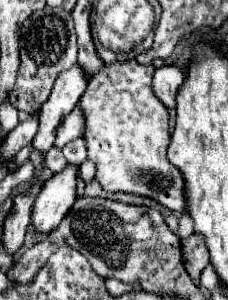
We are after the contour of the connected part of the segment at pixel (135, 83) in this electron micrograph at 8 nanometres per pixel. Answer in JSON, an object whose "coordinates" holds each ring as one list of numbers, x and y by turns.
{"coordinates":[[135,59,105,65,89,81,79,107,85,117,87,159,95,163,95,179,105,191,151,197,171,211,183,211,183,179,167,159,169,113,153,95,153,65,139,65]]}

